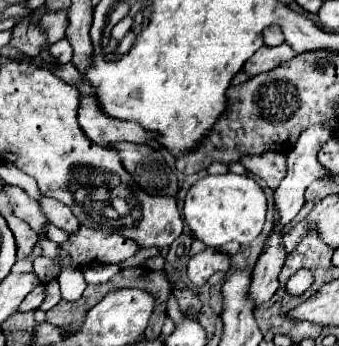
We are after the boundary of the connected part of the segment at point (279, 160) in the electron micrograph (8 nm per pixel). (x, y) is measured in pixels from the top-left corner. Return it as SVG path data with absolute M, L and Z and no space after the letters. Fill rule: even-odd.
M264 152L260 156L244 156L242 164L258 178L262 178L272 190L278 188L280 180L286 176L286 154Z

